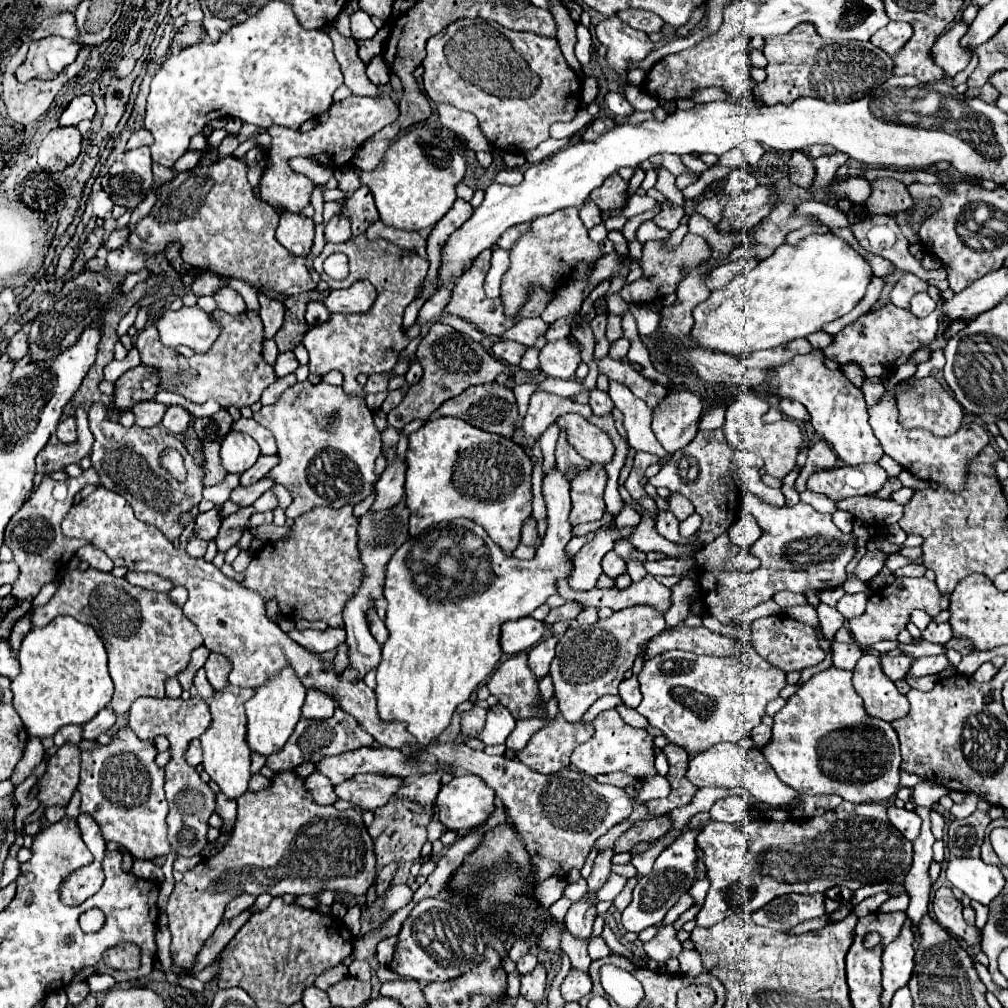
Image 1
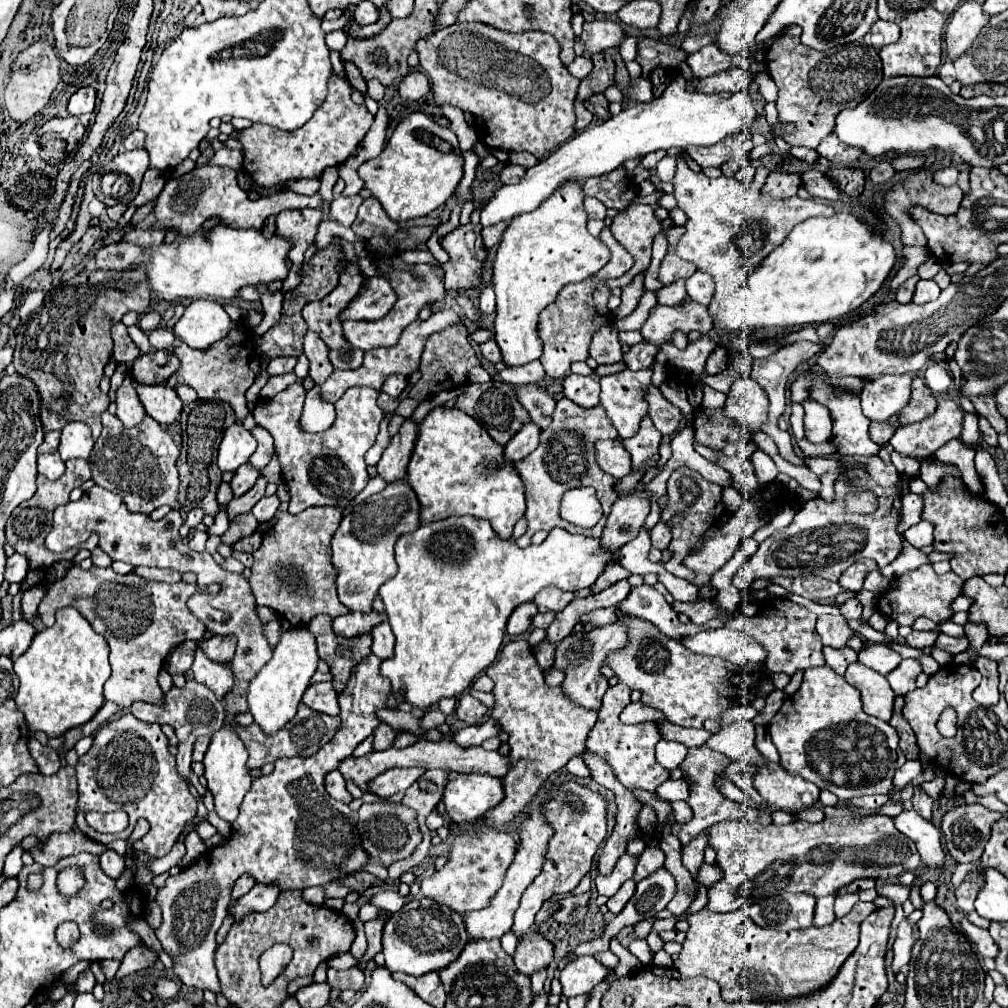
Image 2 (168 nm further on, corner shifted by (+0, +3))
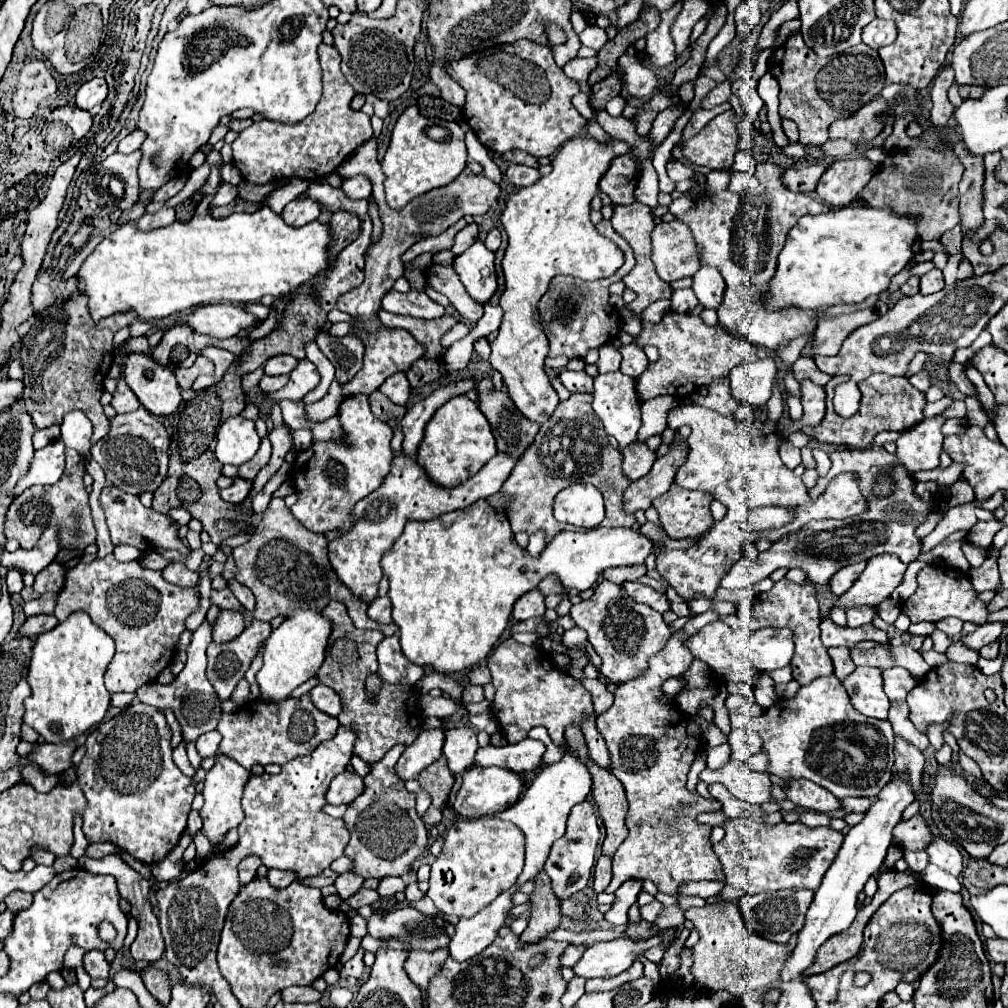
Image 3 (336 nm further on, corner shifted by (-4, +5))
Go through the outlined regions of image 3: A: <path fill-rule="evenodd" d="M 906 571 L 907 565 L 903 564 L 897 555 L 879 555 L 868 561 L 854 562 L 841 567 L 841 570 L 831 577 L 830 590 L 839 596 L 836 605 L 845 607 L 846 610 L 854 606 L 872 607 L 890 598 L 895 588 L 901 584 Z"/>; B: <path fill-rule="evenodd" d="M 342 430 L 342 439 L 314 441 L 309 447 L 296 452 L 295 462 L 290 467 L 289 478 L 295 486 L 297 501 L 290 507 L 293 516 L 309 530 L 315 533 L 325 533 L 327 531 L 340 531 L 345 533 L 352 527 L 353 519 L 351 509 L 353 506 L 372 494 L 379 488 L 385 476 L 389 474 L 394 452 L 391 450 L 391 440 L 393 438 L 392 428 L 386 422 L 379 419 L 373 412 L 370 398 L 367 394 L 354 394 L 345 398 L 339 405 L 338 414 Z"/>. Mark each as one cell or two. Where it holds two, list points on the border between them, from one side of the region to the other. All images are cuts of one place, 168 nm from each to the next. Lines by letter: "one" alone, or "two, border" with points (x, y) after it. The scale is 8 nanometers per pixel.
A: two, border (867, 561), (862, 572), (840, 597)
B: one

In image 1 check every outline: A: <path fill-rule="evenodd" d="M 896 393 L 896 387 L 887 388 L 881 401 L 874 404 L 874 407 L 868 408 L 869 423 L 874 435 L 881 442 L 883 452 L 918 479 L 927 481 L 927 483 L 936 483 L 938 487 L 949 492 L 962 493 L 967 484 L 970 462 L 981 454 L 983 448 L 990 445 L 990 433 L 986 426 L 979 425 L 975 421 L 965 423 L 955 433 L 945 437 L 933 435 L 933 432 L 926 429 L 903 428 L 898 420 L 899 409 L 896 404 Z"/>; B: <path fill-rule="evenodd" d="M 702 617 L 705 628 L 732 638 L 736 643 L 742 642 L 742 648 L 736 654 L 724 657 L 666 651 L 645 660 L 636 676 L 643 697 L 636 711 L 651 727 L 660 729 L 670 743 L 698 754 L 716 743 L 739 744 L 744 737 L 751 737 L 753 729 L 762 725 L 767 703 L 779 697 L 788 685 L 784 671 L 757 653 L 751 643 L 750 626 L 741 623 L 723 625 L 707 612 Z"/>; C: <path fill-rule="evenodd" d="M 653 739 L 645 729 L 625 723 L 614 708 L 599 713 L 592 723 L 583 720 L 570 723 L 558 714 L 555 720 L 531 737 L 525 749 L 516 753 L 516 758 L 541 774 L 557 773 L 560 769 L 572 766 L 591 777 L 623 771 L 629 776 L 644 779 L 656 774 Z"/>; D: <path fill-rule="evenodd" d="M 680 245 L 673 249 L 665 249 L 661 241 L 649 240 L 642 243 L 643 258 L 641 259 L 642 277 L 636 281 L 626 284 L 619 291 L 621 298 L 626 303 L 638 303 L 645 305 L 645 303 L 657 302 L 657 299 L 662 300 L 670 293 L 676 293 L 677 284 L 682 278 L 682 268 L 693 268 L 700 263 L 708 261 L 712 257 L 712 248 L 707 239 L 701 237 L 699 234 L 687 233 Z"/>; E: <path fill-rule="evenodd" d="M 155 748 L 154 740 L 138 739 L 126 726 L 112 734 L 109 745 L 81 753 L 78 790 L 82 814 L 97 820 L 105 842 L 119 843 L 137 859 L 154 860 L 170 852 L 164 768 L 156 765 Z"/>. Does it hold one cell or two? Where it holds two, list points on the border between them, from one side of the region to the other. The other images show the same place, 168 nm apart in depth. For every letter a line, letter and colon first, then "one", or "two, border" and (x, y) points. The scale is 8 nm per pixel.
A: one
B: one
C: two, border (592, 723), (592, 735), (569, 755), (570, 765)
D: one
E: one

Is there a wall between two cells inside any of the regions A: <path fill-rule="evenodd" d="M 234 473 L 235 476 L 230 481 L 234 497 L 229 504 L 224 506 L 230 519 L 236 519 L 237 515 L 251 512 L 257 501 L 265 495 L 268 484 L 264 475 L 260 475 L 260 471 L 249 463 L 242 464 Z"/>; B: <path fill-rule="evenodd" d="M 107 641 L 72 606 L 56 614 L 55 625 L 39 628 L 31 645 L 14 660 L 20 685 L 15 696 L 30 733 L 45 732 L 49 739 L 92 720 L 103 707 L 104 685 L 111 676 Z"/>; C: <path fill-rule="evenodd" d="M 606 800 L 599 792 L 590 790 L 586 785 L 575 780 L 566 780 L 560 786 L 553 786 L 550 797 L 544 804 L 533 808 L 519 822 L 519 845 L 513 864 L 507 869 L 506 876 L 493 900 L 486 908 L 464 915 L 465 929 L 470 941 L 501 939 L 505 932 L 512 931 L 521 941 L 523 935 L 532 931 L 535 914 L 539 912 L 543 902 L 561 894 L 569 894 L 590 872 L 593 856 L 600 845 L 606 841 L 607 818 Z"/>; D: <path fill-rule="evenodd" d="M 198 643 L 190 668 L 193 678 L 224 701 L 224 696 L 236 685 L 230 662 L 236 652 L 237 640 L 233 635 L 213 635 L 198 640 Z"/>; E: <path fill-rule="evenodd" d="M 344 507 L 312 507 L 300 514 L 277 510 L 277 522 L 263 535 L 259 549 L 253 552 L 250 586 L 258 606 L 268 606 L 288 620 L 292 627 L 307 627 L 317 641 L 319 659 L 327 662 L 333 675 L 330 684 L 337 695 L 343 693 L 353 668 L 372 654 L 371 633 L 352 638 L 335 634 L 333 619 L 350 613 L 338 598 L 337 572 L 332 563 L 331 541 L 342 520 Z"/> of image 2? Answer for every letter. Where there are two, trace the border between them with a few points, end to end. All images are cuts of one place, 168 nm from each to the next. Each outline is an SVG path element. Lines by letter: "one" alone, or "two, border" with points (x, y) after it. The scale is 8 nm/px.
A: two, border (260, 475), (249, 489), (234, 497)
B: one
C: two, border (543, 804), (544, 818), (553, 833), (540, 871), (520, 896), (511, 930)
D: two, border (199, 646), (210, 659), (229, 663)
E: two, border (333, 618), (328, 614), (317, 614), (306, 626)

